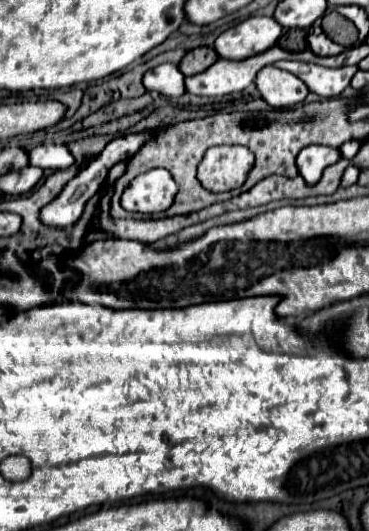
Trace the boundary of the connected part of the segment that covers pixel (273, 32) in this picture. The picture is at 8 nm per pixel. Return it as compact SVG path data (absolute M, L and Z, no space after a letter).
M251 16L239 22L233 28L227 28L217 40L215 50L221 58L229 60L245 60L249 56L261 54L281 36L281 26L267 16Z

